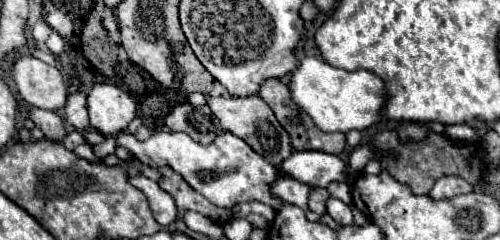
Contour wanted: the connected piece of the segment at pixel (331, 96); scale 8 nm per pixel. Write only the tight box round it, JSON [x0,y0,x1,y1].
[289,56,385,132]

